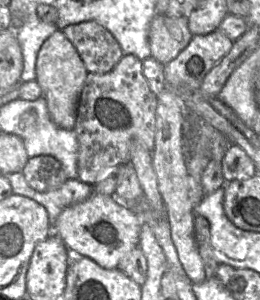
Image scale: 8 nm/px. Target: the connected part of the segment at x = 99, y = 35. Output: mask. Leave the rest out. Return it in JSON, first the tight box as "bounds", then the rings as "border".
{"bounds":[62,21,123,72],"border":[[[95,21],[71,24],[62,31],[78,51],[88,72],[109,72],[123,56],[115,37]]]}

